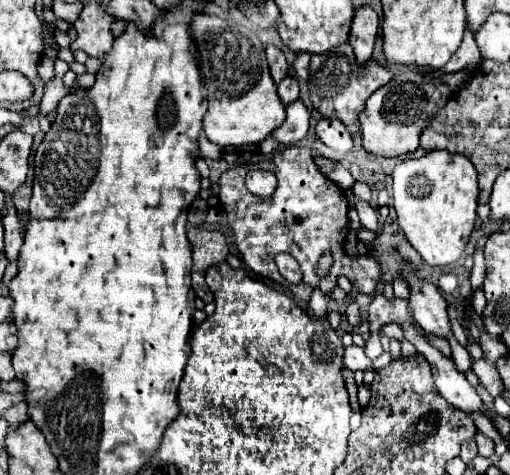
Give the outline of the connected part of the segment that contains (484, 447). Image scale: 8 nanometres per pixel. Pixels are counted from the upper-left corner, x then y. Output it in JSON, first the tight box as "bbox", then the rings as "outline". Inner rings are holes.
{"bbox":[474,431,494,457],"outline":[[[476,431],[474,441],[476,441],[476,445],[478,445],[478,453],[480,453],[482,457],[488,457],[488,455],[492,455],[492,453],[494,453],[494,441],[492,441],[490,437],[486,437],[484,433]]]}

